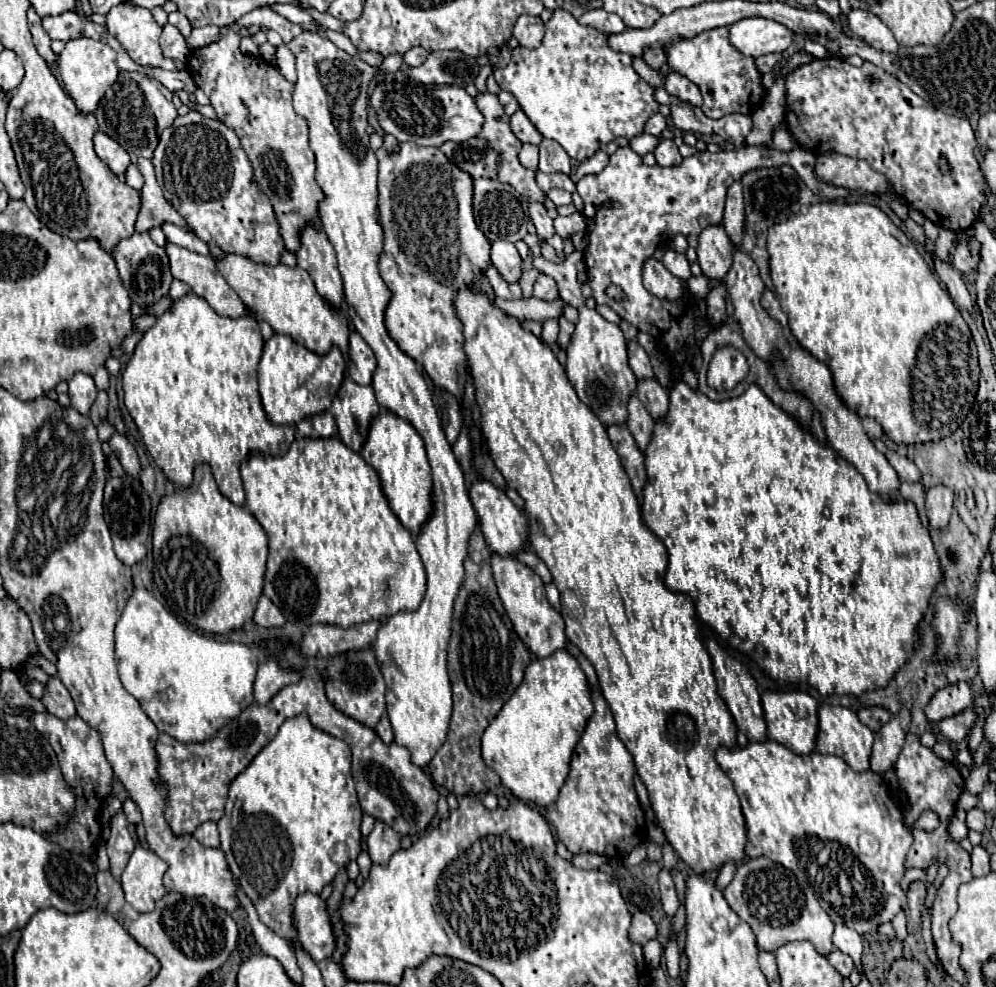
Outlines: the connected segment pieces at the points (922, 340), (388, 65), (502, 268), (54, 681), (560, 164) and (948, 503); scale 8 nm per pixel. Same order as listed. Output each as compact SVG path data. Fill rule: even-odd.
M825 201L817 205L809 205L805 213L799 213L785 223L773 225L769 229L767 237L767 251L769 251L769 267L771 267L771 279L775 285L777 297L781 297L781 309L785 311L789 319L791 333L799 341L803 349L807 349L815 359L825 363L833 375L835 389L839 397L845 401L845 405L855 411L859 417L873 417L883 427L885 435L893 439L899 445L913 445L913 443L925 443L925 441L939 441L947 435L951 435L963 419L967 417L979 383L979 367L971 361L971 333L967 323L963 321L961 313L953 305L949 291L937 281L931 267L925 263L921 253L915 249L913 241L905 237L905 233L875 205L869 203L837 203L837 201Z
M393 53L384 59L380 69L385 73L393 73L393 71L401 69L401 65L403 65L403 57L399 53Z
M505 239L493 241L491 263L507 281L517 281L521 277L521 257L511 241L505 241Z
M49 677L49 683L45 687L45 693L41 697L41 703L43 703L43 707L51 715L55 715L55 717L59 717L63 721L67 721L69 717L75 715L73 699L71 699L69 691L65 689L65 685L57 677Z
M543 139L539 145L539 171L543 173L569 173L571 171L571 159L567 151L551 139Z
M933 485L927 489L927 515L931 527L945 529L953 511L953 491L945 485Z

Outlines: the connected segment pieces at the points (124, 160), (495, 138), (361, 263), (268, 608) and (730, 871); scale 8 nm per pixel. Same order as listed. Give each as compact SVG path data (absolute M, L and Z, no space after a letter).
M97 131L93 137L93 143L95 143L95 153L99 155L99 159L107 163L113 173L127 171L127 167L131 165L131 157L117 141L107 137L103 131Z
M481 93L475 101L477 101L477 109L479 109L479 111L483 113L483 117L485 117L485 123L483 123L483 129L481 129L479 137L489 143L489 147L493 149L493 153L497 153L497 159L499 159L497 179L499 179L501 183L513 185L527 201L541 201L541 203L545 203L545 197L547 197L547 195L541 193L541 189L539 189L539 185L537 185L537 171L523 167L521 161L519 161L521 141L511 133L511 129L509 129L509 115L501 109L501 103L499 103L497 95Z
M303 31L287 45L295 59L297 59L297 83L293 91L293 107L295 111L307 119L309 123L309 143L317 157L317 185L323 191L323 201L319 205L319 217L323 223L323 229L333 243L337 251L339 261L339 273L343 277L345 285L345 301L347 301L347 317L351 319L357 333L367 341L367 345L373 349L377 357L377 371L373 375L373 389L379 407L393 411L395 415L401 415L401 419L409 421L421 439L425 441L429 465L433 471L433 515L423 525L421 533L417 535L417 551L421 555L421 561L427 571L427 593L413 613L397 613L391 615L379 629L375 639L375 655L381 667L381 673L387 683L387 713L389 721L395 733L395 743L403 745L411 751L411 761L417 767L425 767L437 749L443 745L447 737L447 727L451 719L451 683L447 677L447 645L451 637L451 615L453 615L453 601L457 597L459 585L463 581L463 559L467 557L467 543L469 535L473 533L477 525L477 513L471 505L469 493L465 489L463 471L451 451L451 445L445 439L441 419L435 411L435 405L431 401L431 393L427 389L427 383L417 367L417 363L405 355L397 343L387 335L383 313L389 303L389 289L385 287L383 279L379 277L377 259L383 249L383 229L377 221L375 205L377 205L377 159L375 151L369 147L369 137L365 133L367 129L367 87L375 75L375 67L357 61L353 63L353 57L347 55L343 49L339 49L333 41L319 33Z
M263 595L259 599L259 605L257 605L257 611L255 611L255 623L257 627L261 629L273 629L273 627L281 627L285 623L281 611Z
M735 861L725 863L725 865L723 865L723 869L721 869L721 873L719 873L719 877L715 879L715 883L717 883L717 885L721 885L721 889L723 889L723 887L727 887L727 885L729 885L729 881L733 879L735 871L737 871L737 863L735 863Z

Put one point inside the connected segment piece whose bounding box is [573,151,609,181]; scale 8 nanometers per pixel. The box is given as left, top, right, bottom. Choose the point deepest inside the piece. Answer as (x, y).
(592, 166)

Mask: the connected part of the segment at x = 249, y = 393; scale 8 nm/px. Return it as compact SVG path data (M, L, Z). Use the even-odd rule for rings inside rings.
M185 295L173 303L151 327L143 333L137 349L123 373L125 407L133 417L139 435L165 477L179 489L187 489L193 483L193 471L197 465L207 463L213 473L219 491L233 501L243 505L245 493L239 477L241 461L253 453L271 453L273 457L287 453L293 443L293 427L279 427L267 421L257 391L257 365L263 353L263 337L259 323L253 315L231 319L217 315L211 305L197 295Z

